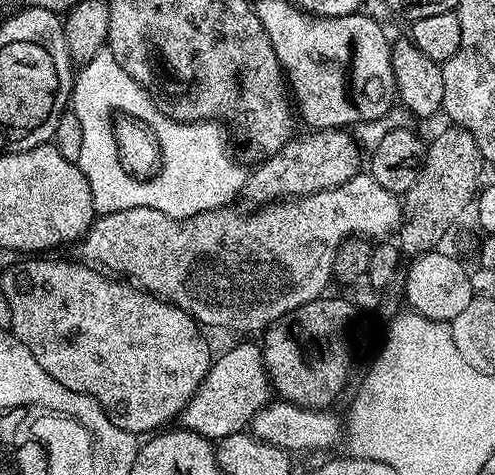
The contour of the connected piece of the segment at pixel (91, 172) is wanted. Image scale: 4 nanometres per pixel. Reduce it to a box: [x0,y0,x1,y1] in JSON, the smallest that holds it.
[69,49,248,219]

